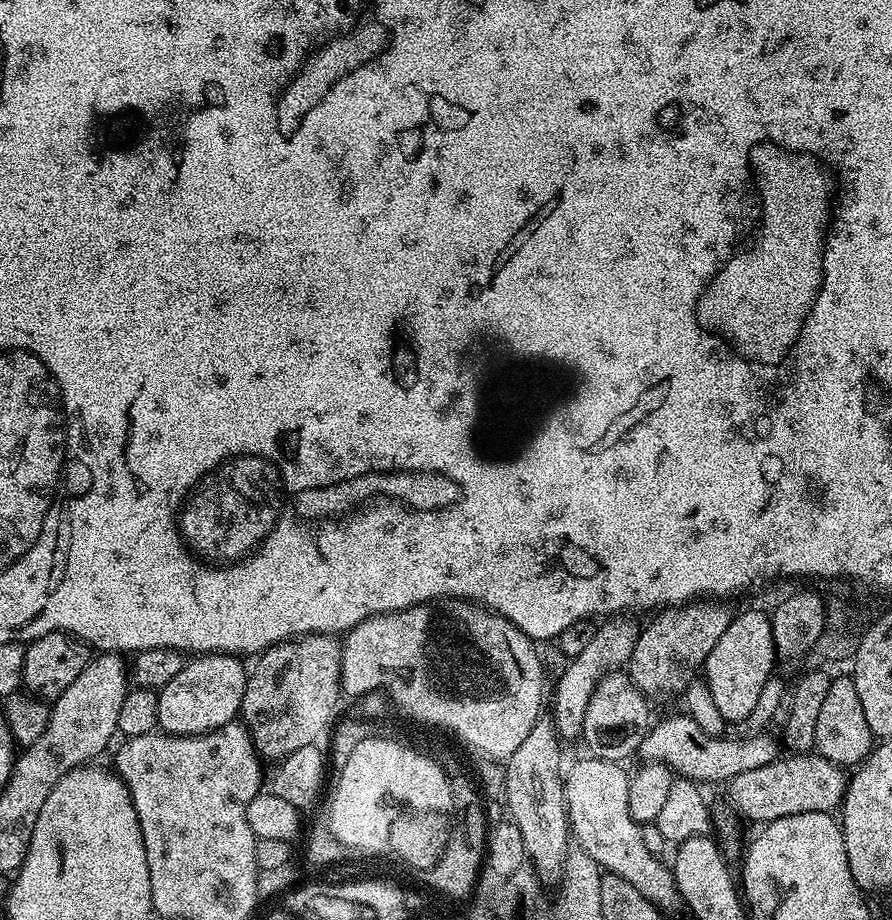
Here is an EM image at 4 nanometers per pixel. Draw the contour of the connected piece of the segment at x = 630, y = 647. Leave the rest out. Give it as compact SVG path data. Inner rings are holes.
M608 618L604 624L595 629L593 638L577 657L569 659L564 665L564 671L559 673L556 693L551 693L552 713L550 719L556 726L556 735L561 741L568 742L581 735L586 718L586 706L590 706L590 694L602 682L602 678L610 672L623 669L627 665L630 654L634 650L634 642L640 636L640 628L632 618Z

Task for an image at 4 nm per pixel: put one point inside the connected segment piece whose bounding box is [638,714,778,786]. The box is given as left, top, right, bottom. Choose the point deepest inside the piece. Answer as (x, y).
(677, 742)

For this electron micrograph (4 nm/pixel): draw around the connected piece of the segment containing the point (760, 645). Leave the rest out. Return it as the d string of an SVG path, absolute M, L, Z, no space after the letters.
M744 612L733 615L726 634L718 638L718 646L710 650L708 661L704 663L702 676L707 681L711 697L718 711L728 722L741 722L757 705L758 698L766 682L773 675L772 667L777 667L774 650L774 634L769 613Z

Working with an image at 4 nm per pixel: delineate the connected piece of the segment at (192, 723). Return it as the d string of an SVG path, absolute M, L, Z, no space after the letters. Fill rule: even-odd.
M228 652L196 654L171 682L159 689L158 728L172 736L200 736L233 723L239 717L242 694L246 690L249 669L245 661Z

